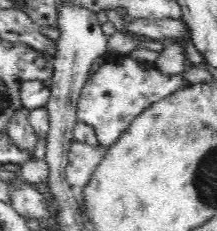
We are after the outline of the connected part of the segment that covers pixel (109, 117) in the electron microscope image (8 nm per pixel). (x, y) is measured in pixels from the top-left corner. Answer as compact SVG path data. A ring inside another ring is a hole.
M119 54L117 61L104 63L85 82L77 103L77 119L91 125L99 143L108 148L125 133L126 127L142 110L189 85L192 84L182 75L164 75L151 62L139 62L129 55Z

